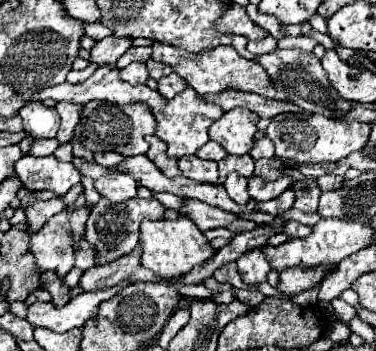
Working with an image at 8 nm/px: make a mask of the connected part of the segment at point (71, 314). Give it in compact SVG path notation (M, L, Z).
M122 280L120 284L106 288L106 290L94 290L84 292L80 296L74 296L64 308L56 308L52 302L36 302L28 308L28 322L36 328L48 328L54 332L68 332L72 328L84 328L84 324L92 318L96 318L96 308L100 302L110 300L116 296L116 292L124 290L124 286L130 286L130 280Z

